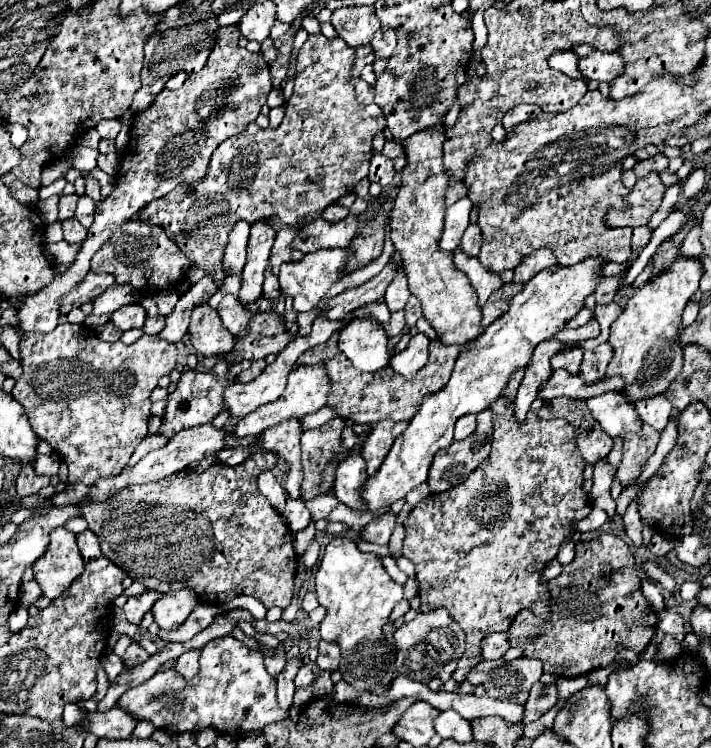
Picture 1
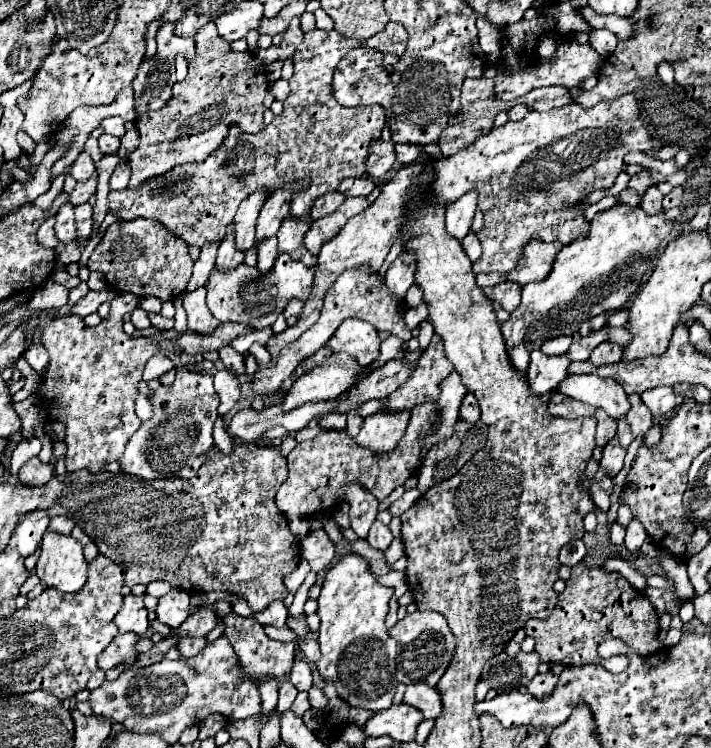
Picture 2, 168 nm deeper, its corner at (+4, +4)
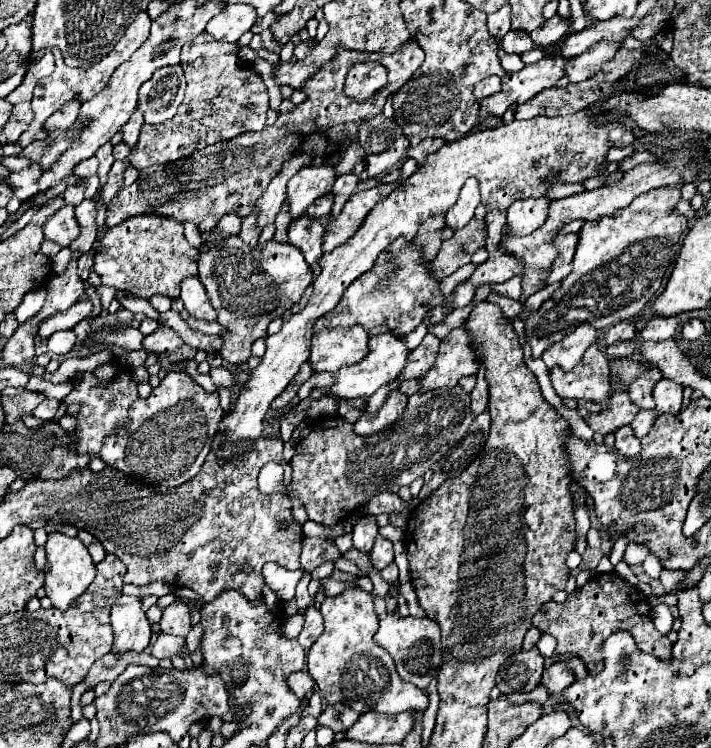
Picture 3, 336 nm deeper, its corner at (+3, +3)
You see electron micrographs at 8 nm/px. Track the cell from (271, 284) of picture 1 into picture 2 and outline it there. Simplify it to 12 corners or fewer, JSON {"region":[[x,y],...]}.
{"region":[[276,238],[260,244],[256,268],[268,274],[276,262]]}

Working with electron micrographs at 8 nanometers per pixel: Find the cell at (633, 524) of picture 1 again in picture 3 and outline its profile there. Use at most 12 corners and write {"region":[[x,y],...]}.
{"region":[[629,543],[623,561],[643,563],[649,555],[645,545]]}

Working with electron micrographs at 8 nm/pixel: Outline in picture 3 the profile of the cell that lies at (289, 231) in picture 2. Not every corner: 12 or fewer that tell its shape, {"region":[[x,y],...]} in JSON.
{"region":[[309,215],[289,225],[289,243],[301,247],[319,275],[325,225]]}

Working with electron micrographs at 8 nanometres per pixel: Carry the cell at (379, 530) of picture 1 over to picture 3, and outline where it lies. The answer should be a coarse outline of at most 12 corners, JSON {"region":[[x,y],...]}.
{"region":[[377,537],[369,559],[377,571],[393,563],[393,543]]}

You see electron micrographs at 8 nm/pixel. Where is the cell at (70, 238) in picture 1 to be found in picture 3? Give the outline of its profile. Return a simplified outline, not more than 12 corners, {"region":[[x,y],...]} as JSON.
{"region":[[73,205],[45,221],[45,239],[69,247],[79,235]]}

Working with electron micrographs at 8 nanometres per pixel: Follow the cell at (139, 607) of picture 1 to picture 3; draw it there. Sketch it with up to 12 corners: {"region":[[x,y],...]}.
{"region":[[137,597],[113,603],[113,653],[143,651],[151,627]]}

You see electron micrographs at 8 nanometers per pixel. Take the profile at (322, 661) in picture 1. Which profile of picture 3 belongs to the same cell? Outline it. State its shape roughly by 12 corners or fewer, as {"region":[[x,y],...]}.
{"region":[[311,599],[299,643],[309,649],[323,633],[324,620]]}

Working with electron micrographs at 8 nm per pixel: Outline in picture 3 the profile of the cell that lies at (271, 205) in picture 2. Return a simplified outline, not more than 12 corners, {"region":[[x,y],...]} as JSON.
{"region":[[305,167],[289,179],[291,215],[331,193],[335,167]]}

